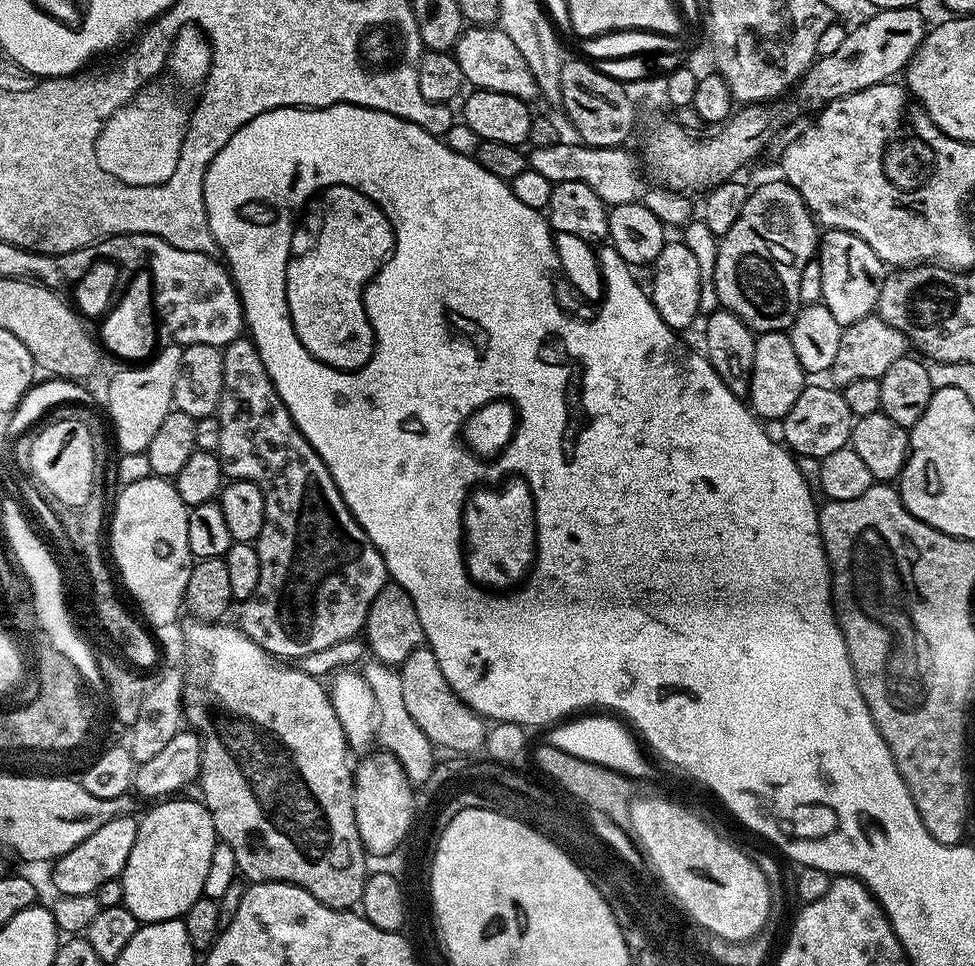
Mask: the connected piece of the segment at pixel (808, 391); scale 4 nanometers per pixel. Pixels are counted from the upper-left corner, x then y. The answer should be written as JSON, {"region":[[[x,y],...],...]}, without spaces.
{"region":[[[809,383],[802,394],[798,394],[798,402],[794,402],[794,406],[790,406],[790,410],[784,415],[782,440],[797,457],[812,456],[821,461],[824,456],[833,454],[834,450],[849,447],[854,423],[852,411],[850,406],[846,406],[843,391],[827,387]]]}

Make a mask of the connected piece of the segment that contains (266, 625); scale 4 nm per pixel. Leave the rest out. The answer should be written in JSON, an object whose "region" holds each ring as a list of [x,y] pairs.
{"region":[[[241,338],[223,349],[223,353],[224,385],[222,386],[218,409],[220,425],[222,426],[222,442],[218,453],[220,465],[223,466],[225,477],[228,480],[249,480],[258,485],[264,492],[264,501],[266,502],[266,518],[262,522],[262,534],[255,542],[258,562],[260,563],[258,590],[254,590],[254,594],[249,600],[243,601],[241,608],[244,609],[240,612],[240,620],[238,619],[239,627],[243,628],[244,633],[254,642],[258,642],[258,646],[265,648],[273,658],[292,658],[288,656],[299,658],[306,654],[314,654],[314,650],[326,650],[326,646],[334,646],[334,642],[359,637],[368,617],[370,606],[374,602],[374,598],[378,598],[378,590],[382,590],[382,586],[389,583],[390,580],[388,567],[384,564],[382,554],[376,549],[374,542],[370,542],[366,530],[362,530],[362,526],[352,516],[352,511],[346,506],[326,462],[322,462],[322,458],[314,450],[314,446],[310,446],[308,439],[300,433],[298,426],[290,418],[290,414],[274,386],[255,344],[252,343],[251,339]]]}

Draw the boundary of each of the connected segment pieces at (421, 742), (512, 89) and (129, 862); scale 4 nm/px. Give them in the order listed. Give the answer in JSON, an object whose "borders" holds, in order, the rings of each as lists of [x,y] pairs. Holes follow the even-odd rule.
{"borders":[[[[368,662],[363,665],[362,675],[374,692],[378,713],[378,744],[398,758],[402,770],[406,770],[408,780],[414,786],[424,786],[431,771],[438,763],[437,749],[430,738],[419,729],[418,723],[410,718],[402,699],[400,673],[395,667],[379,662]],[[365,667],[365,668],[364,668]]],[[[465,27],[456,43],[454,55],[465,81],[473,89],[494,90],[498,94],[510,94],[525,102],[541,99],[538,82],[534,82],[534,74],[530,74],[530,66],[526,66],[526,58],[522,58],[518,46],[510,42],[510,38],[500,27]]],[[[168,798],[163,802],[153,803],[149,807],[152,809],[144,817],[139,817],[138,838],[134,838],[134,850],[130,850],[130,858],[126,858],[124,871],[118,877],[124,895],[122,903],[141,924],[181,919],[190,910],[190,906],[194,906],[194,902],[204,896],[210,857],[218,842],[216,827],[210,818],[208,807],[203,802],[199,799],[180,799],[184,798]]]]}

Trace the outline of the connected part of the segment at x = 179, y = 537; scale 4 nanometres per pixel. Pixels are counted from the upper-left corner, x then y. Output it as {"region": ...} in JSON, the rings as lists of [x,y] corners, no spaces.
{"region":[[[148,475],[133,484],[123,485],[120,490],[116,509],[110,512],[115,571],[118,576],[120,571],[129,594],[144,611],[143,619],[149,625],[172,624],[184,608],[186,582],[190,582],[194,563],[188,537],[190,509],[178,498],[175,483],[163,476]]]}

